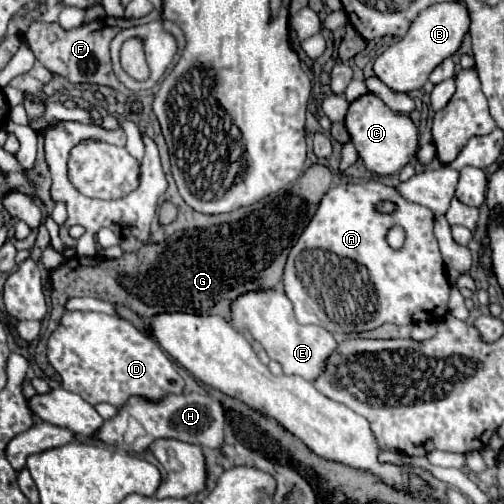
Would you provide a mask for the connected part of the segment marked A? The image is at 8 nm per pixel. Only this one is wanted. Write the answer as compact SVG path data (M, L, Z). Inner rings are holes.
M378 181L332 187L320 201L316 215L312 217L304 233L298 237L286 261L284 291L294 303L298 321L326 327L330 333L362 333L376 329L384 323L410 325L426 319L442 319L448 311L450 283L432 229L432 211L418 203L406 201L394 187L382 185ZM382 199L392 199L398 205L398 211L394 215L382 215L374 211L374 205ZM394 225L406 231L404 247L398 251L392 251L386 241L386 235Z

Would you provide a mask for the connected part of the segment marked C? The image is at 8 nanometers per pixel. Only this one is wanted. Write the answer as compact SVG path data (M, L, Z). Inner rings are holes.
M366 93L350 103L344 125L350 133L352 143L358 149L360 159L372 173L394 175L416 157L418 129L414 121L406 113L396 113L390 107L386 107L386 103L372 93Z

